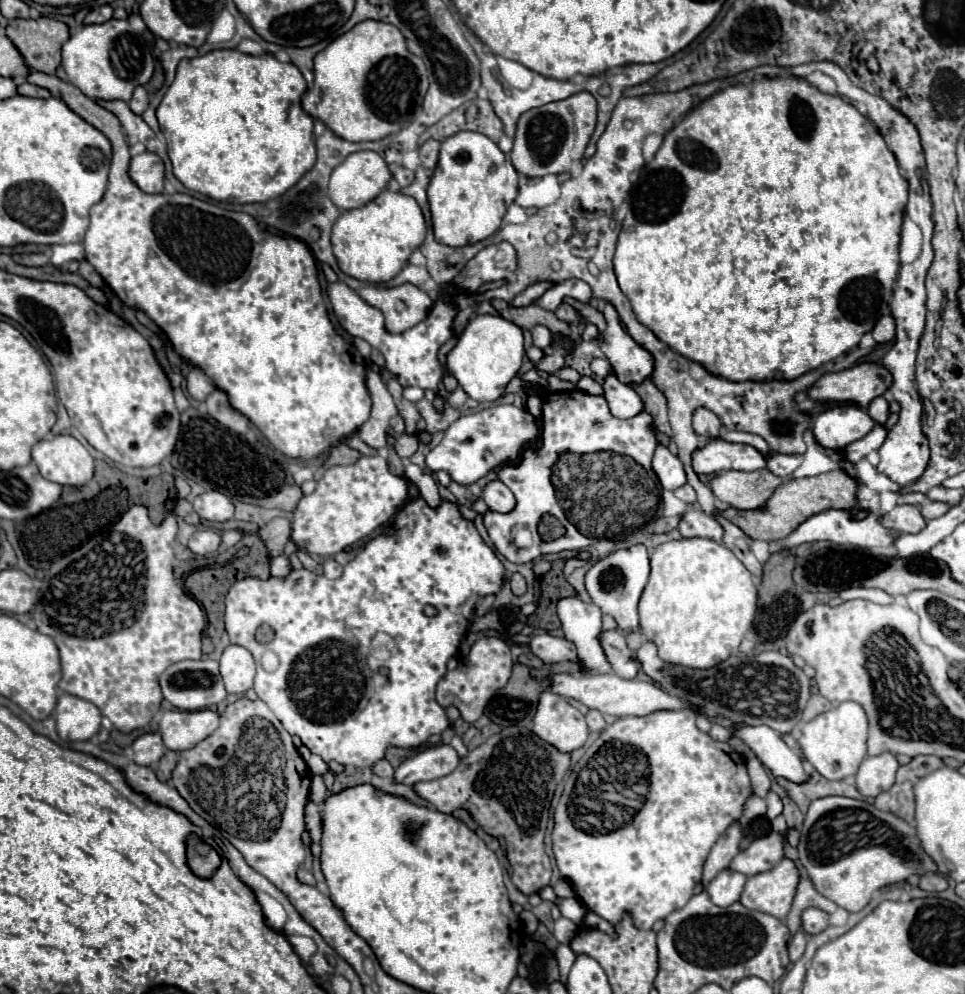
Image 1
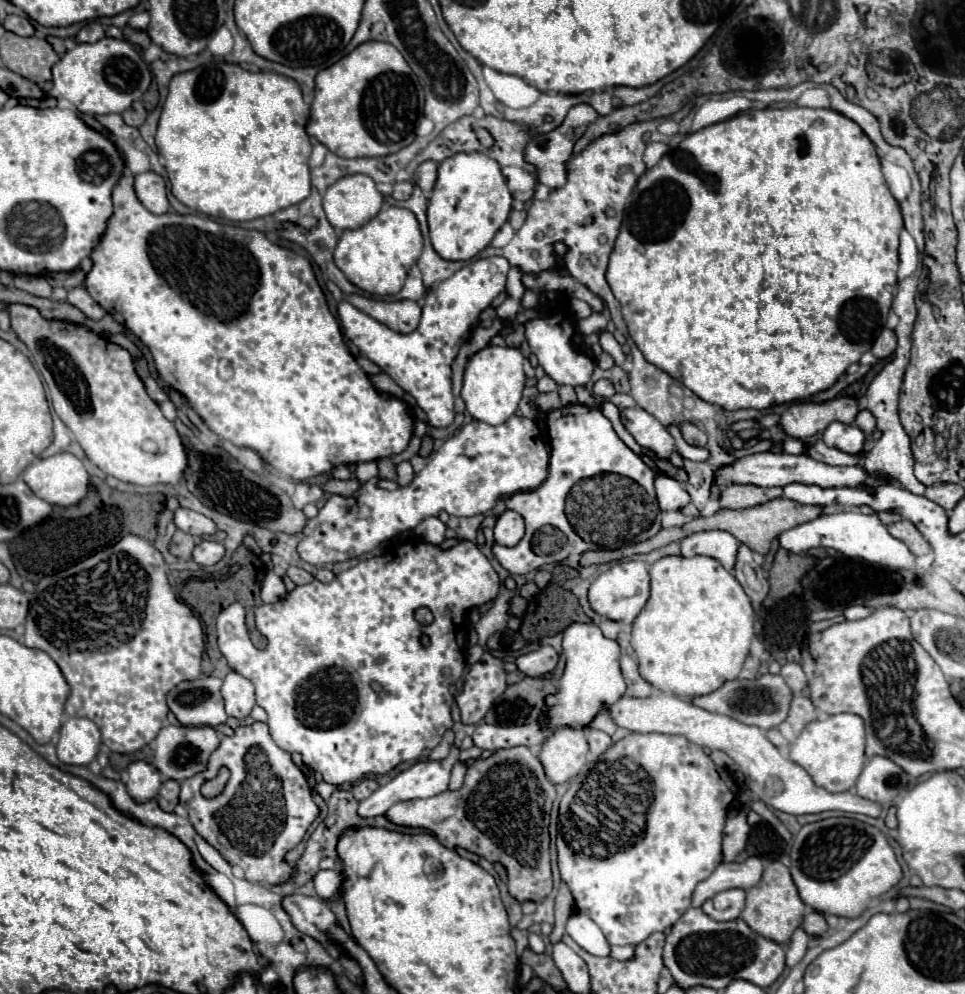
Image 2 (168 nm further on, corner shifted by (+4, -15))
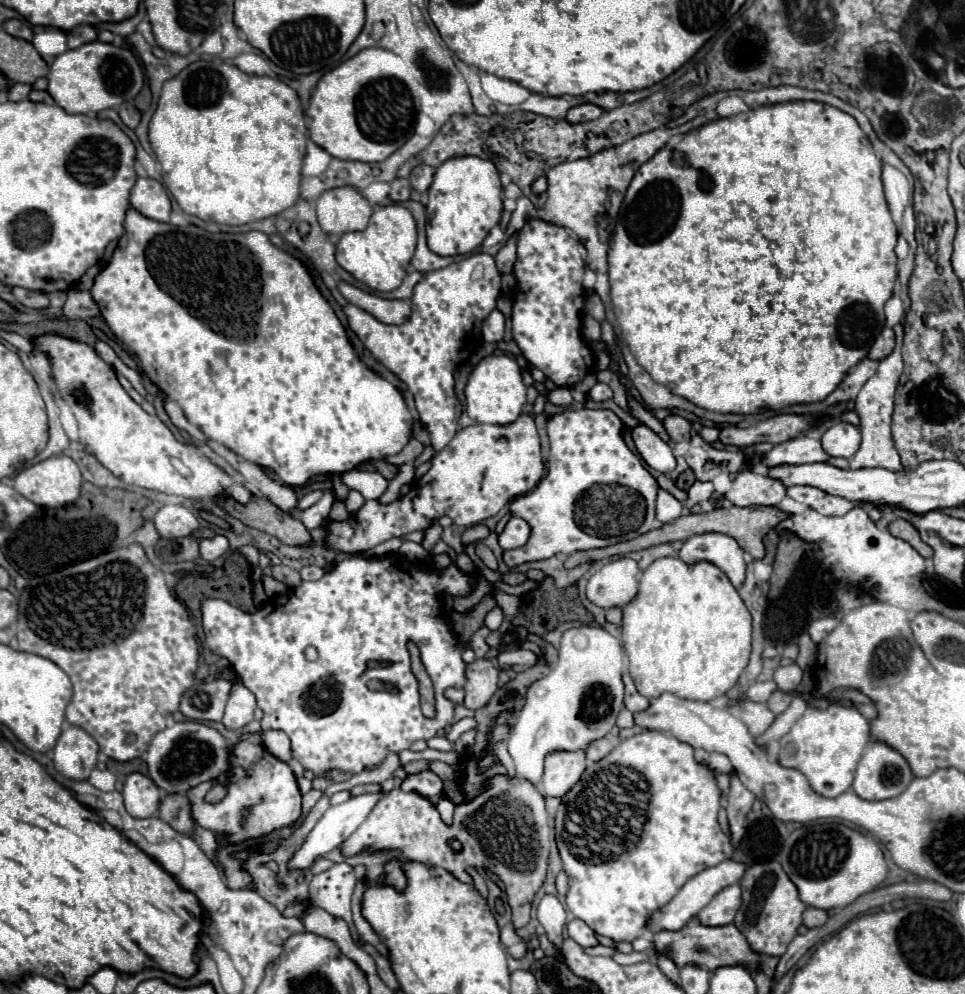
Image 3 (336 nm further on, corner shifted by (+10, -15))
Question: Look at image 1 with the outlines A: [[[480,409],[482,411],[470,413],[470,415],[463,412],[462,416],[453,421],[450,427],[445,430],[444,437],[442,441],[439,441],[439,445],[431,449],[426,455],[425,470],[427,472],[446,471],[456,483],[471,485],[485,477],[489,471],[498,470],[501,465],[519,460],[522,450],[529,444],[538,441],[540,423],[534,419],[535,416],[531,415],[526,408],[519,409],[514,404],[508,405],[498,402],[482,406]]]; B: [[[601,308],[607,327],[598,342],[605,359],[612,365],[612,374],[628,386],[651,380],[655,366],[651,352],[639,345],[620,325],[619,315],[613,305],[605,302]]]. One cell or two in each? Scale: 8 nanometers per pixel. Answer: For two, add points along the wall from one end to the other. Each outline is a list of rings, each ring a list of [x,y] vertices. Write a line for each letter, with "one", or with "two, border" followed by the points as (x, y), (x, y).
A: one
B: one

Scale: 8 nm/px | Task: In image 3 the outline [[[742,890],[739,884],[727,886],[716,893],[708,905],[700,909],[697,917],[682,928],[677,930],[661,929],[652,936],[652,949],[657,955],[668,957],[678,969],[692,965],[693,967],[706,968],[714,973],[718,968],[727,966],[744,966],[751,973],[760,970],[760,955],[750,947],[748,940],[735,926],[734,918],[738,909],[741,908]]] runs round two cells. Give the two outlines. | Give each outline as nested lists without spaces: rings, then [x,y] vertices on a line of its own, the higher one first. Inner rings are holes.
[[[739,884],[727,886],[716,893],[708,905],[700,909],[697,917],[705,926],[725,926],[734,923],[738,909],[741,908],[742,890]]]
[[[698,917],[691,918],[682,928],[677,930],[661,929],[652,936],[652,949],[657,955],[668,957],[678,969],[692,965],[693,967],[706,968],[714,973],[718,968],[727,966],[744,966],[751,973],[760,970],[760,955],[750,947],[748,940],[735,924],[725,926],[705,926]]]

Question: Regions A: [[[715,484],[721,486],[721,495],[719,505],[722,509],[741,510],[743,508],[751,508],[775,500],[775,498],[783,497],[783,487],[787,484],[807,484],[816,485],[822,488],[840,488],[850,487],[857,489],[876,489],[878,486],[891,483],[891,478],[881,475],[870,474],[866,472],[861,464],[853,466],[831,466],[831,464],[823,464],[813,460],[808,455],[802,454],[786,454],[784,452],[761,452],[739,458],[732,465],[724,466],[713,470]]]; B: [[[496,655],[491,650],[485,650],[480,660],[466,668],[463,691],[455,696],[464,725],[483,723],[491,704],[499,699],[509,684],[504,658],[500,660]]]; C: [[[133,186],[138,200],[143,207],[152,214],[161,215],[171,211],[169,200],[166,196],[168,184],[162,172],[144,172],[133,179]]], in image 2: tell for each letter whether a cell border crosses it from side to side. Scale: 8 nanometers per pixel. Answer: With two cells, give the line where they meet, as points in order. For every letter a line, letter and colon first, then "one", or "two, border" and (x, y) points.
A: two, border (721, 486), (730, 483), (754, 483), (762, 486), (782, 487)
B: one
C: one

